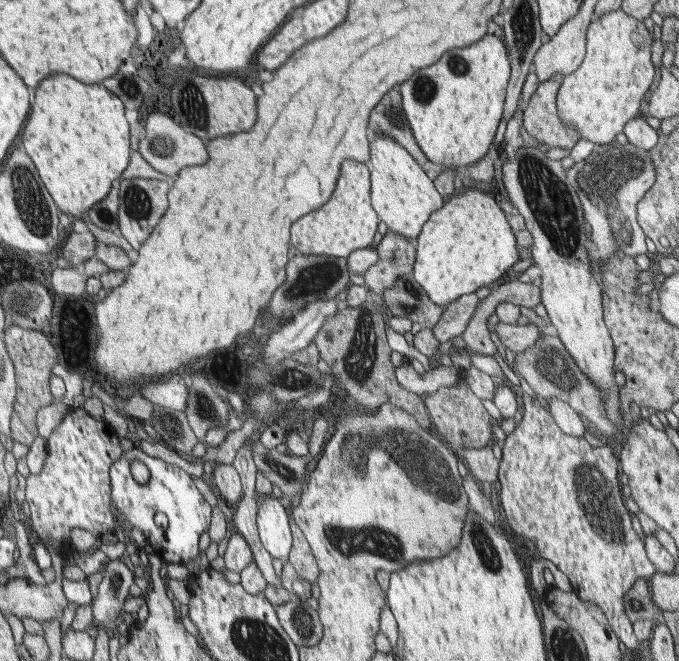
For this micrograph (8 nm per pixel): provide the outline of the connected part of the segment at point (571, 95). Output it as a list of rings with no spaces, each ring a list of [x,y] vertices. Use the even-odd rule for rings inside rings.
[[[616,9],[595,17],[586,33],[586,54],[581,65],[567,74],[558,93],[562,122],[580,134],[580,140],[605,145],[624,131],[628,121],[641,115],[640,103],[656,74],[652,63],[653,38],[643,21]]]

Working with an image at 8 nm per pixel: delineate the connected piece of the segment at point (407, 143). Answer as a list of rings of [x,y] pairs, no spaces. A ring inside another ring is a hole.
[[[400,86],[392,88],[392,92],[388,92],[388,96],[384,96],[384,100],[376,105],[375,111],[371,112],[371,124],[368,126],[372,128],[373,135],[392,136],[392,140],[407,149],[419,164],[426,162],[427,154],[419,147],[403,112]]]

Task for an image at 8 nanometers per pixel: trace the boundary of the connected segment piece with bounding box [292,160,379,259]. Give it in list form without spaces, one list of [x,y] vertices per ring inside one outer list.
[[[344,160],[344,172],[340,172],[340,184],[336,196],[323,204],[316,212],[302,216],[292,226],[292,246],[308,255],[326,255],[329,258],[347,258],[351,252],[367,248],[374,242],[378,217],[371,203],[370,174],[362,162]]]

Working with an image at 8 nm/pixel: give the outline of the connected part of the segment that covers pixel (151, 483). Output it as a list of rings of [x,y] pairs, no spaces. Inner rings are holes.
[[[135,447],[124,451],[120,460],[112,463],[111,468],[112,498],[116,508],[130,522],[130,528],[138,528],[156,555],[162,561],[185,563],[198,556],[198,542],[204,532],[210,528],[212,506],[198,492],[192,478],[178,466],[166,464],[164,460],[149,456]],[[133,460],[143,462],[149,470],[150,478],[145,485],[138,484],[132,476],[130,465]],[[164,514],[168,518],[166,526],[158,526],[154,516]]]

